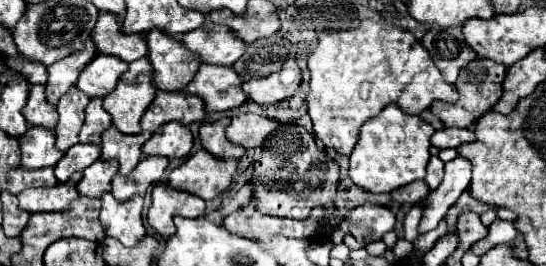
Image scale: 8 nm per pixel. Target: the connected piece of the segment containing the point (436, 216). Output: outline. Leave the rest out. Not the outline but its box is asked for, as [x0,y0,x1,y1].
[419,157,471,233]

